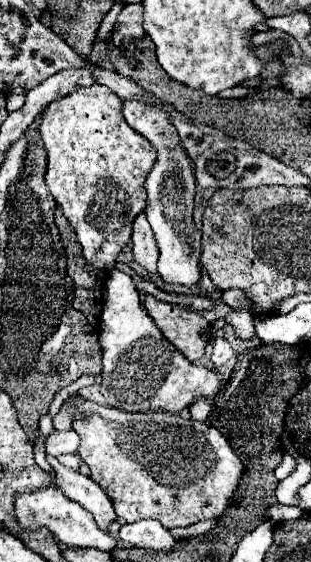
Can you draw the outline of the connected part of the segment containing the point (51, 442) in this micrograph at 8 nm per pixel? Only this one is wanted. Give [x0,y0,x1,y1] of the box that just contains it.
[46,431,78,455]

